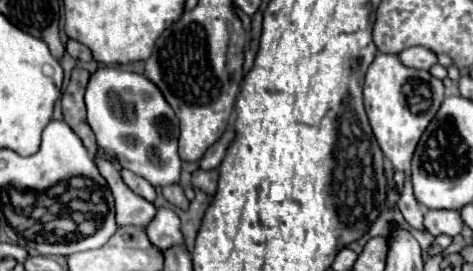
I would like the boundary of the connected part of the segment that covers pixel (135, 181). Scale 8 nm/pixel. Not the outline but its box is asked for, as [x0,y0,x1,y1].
[121,169,155,203]

